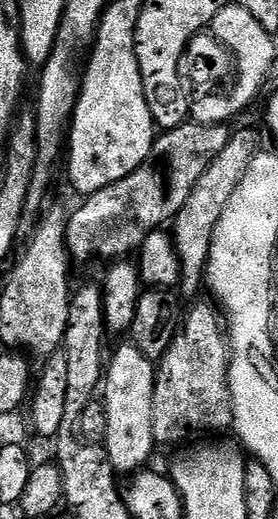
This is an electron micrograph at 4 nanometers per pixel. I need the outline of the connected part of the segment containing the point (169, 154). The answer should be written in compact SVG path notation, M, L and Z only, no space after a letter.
M186 123L164 130L144 165L127 175L127 179L84 198L82 205L68 214L65 245L70 258L74 262L89 261L96 253L102 253L108 259L125 259L139 250L149 233L168 226L187 199L191 199L199 175L203 175L215 155L227 147L230 132L230 126L225 123Z

